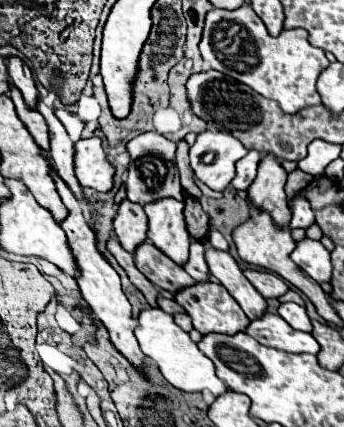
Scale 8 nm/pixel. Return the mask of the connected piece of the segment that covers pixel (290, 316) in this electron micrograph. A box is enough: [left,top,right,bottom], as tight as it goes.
[277,302,311,332]

